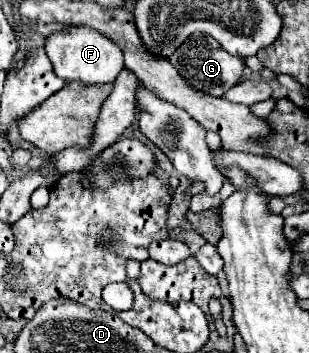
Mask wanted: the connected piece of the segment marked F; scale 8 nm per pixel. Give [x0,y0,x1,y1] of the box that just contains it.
[46,26,124,86]

